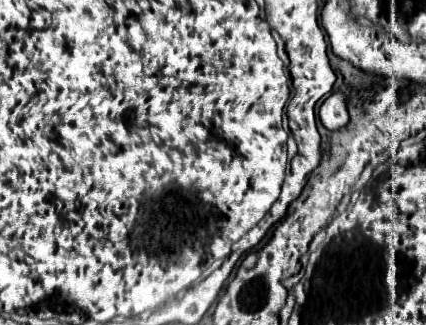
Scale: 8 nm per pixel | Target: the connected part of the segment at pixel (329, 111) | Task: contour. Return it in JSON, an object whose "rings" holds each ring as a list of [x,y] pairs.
{"rings":[[[331,93],[323,105],[319,107],[319,119],[327,129],[335,131],[341,129],[343,125],[349,123],[349,113],[347,113],[347,101],[343,93]]]}

